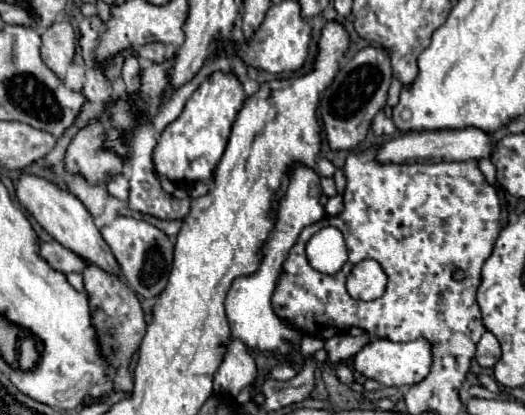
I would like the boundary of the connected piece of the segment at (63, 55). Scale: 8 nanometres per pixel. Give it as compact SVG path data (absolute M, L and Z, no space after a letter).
M58 21L42 31L42 61L58 75L64 77L76 49L76 33L68 21Z

